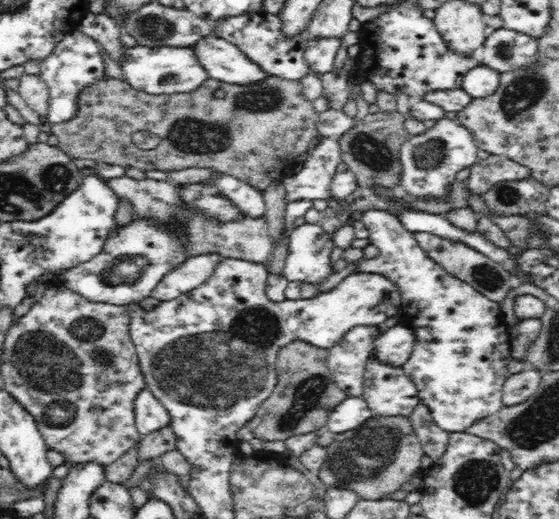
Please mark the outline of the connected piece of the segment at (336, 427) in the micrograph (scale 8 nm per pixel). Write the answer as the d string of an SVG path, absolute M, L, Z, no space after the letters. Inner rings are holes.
M347 397L328 416L326 428L335 434L348 432L376 416L361 397Z

